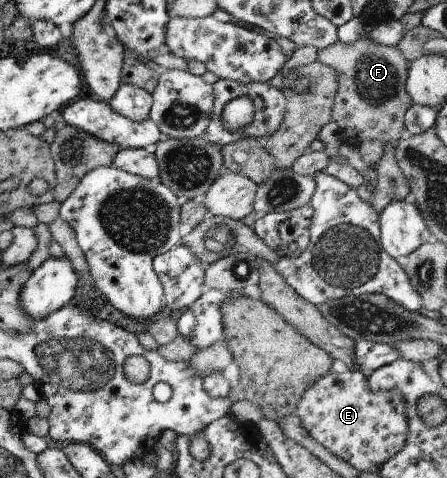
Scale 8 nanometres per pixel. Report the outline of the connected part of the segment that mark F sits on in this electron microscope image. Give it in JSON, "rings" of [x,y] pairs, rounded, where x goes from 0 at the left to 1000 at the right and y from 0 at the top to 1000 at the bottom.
{"rings":[[[821,75],[790,94],[745,90],[711,105],[707,126],[745,142],[758,161],[758,186],[749,197],[740,251],[756,262],[767,297],[803,305],[817,291],[888,295],[906,266],[906,234],[922,222],[908,184],[915,130],[884,96],[839,90]]]}

